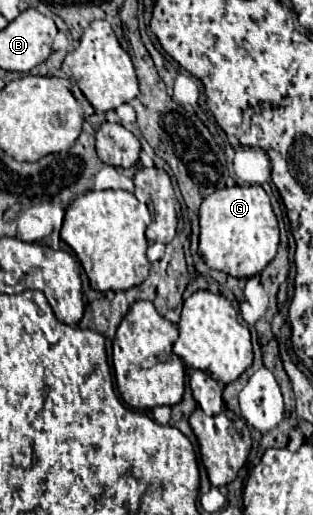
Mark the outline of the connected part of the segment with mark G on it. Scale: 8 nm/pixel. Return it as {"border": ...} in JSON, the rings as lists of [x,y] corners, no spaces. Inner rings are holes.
{"border":[[[261,185],[225,187],[203,199],[199,209],[199,253],[207,267],[247,279],[265,269],[279,245],[279,227],[269,197]]]}

